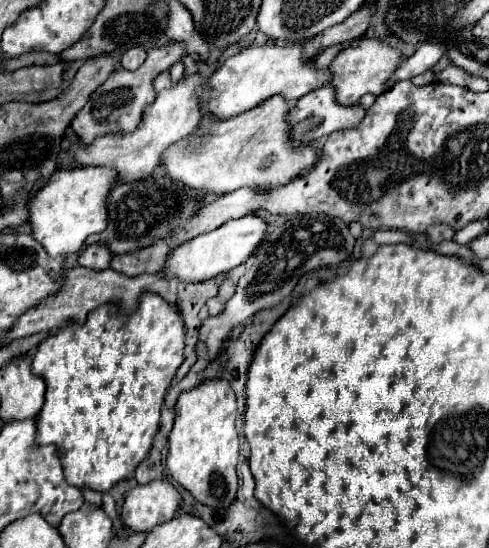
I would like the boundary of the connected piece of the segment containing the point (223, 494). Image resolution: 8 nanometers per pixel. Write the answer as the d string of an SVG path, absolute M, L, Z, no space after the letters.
M212 379L178 397L174 429L168 435L166 467L172 479L198 503L214 509L228 509L238 489L238 433L234 429L234 421L236 395L230 383L224 379Z

